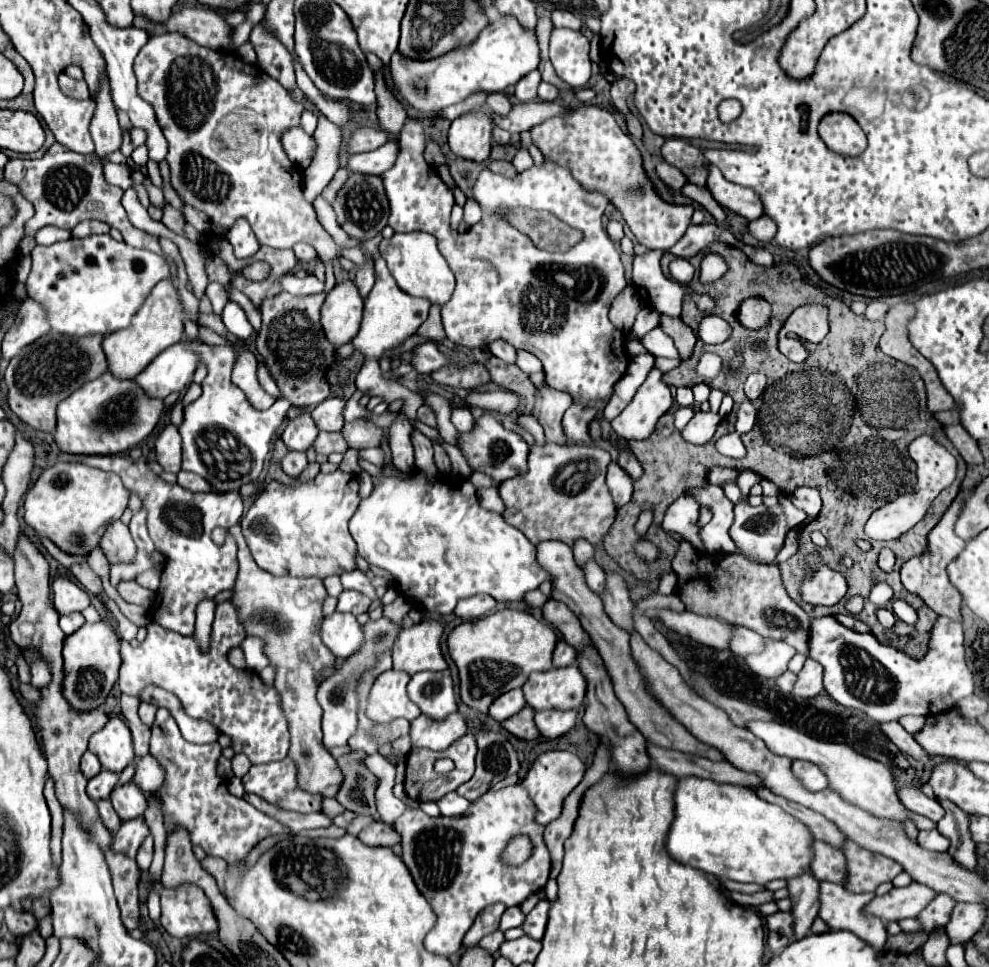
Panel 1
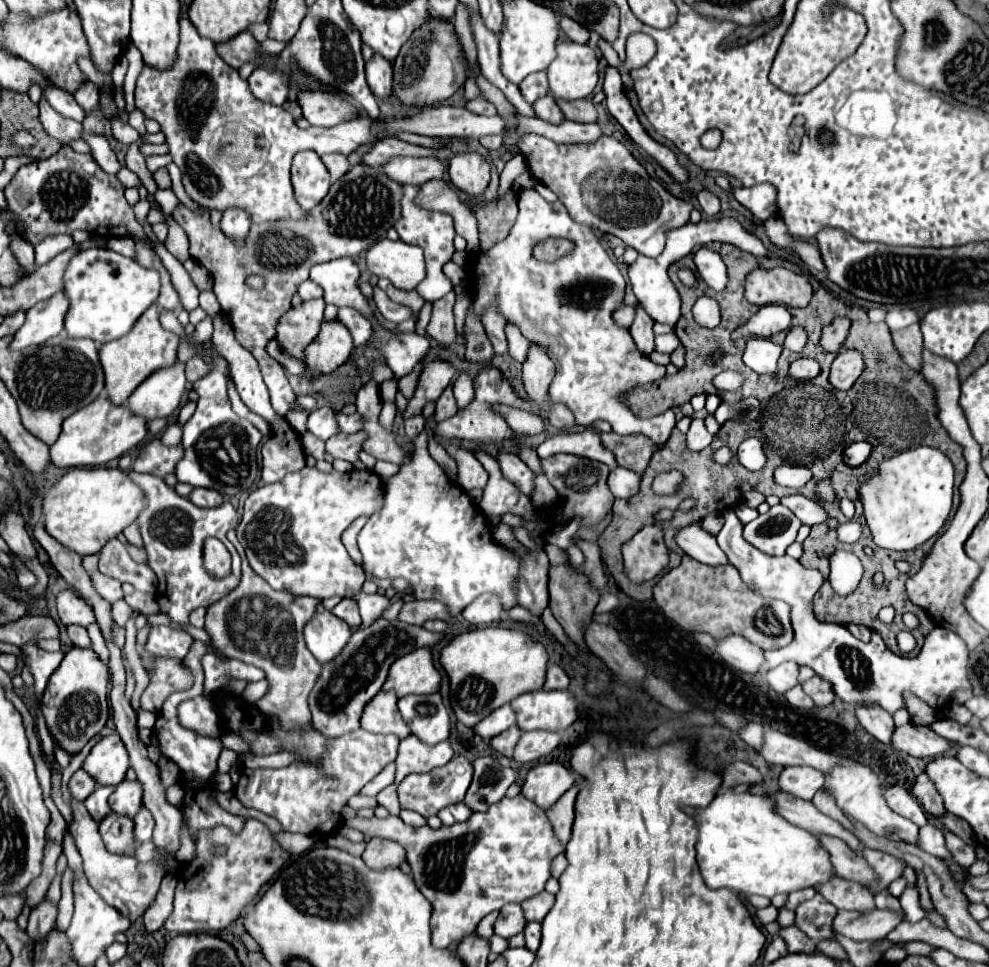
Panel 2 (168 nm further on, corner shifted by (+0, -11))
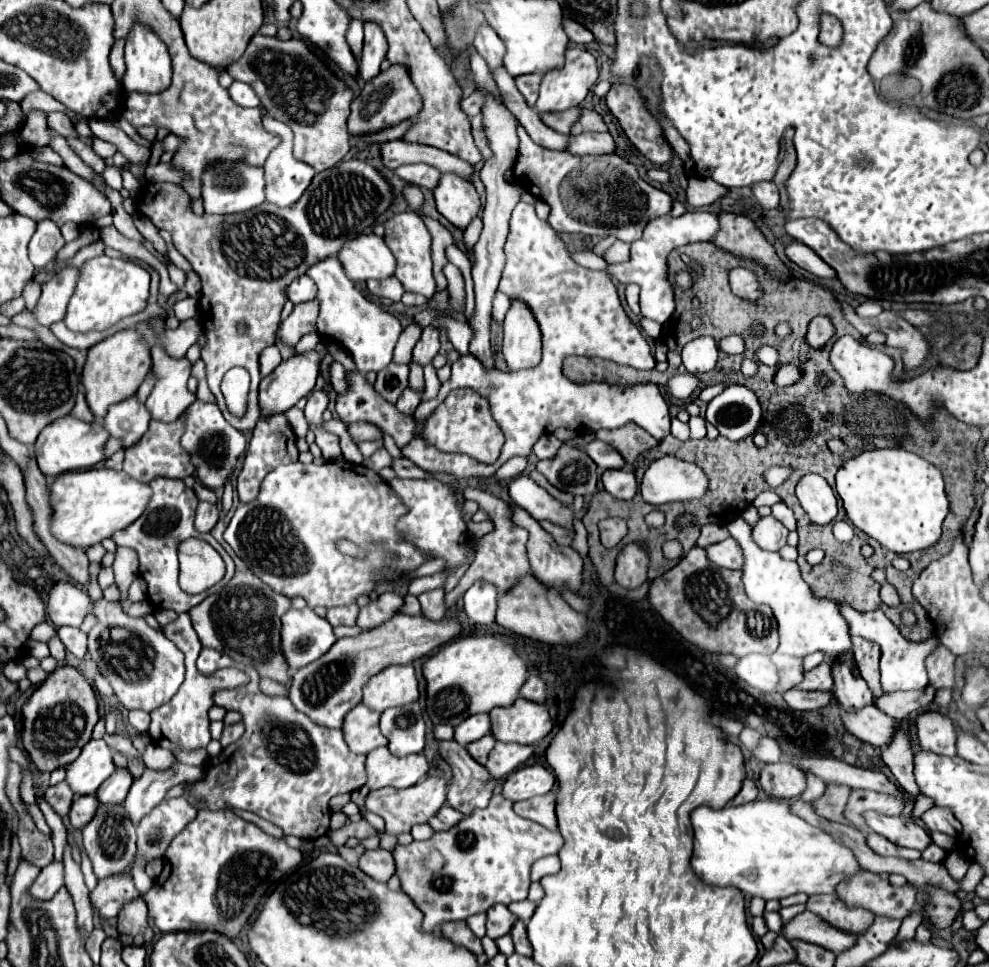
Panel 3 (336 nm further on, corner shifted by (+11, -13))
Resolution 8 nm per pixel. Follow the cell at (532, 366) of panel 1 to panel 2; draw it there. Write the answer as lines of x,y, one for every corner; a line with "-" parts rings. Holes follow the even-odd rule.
507,325
507,327
505,327
505,333
507,333
507,341
509,341
509,355
511,355
515,361
523,363
523,361
527,359
529,341
527,341
527,339
519,333
519,329
513,327
513,325

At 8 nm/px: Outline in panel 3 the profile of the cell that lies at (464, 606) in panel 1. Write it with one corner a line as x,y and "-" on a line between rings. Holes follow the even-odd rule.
474,583
464,593
464,611
472,623
490,625
496,619
498,591
492,583

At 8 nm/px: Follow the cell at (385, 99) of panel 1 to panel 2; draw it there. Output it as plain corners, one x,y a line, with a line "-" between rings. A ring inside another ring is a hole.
373,55
373,59
365,65
365,71
367,71
367,83
371,87
371,93
381,101
393,99
391,63
385,61
381,55

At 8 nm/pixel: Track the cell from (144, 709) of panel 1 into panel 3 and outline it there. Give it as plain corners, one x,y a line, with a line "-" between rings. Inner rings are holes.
130,711
128,721
136,731
146,731
148,723
150,723
150,715
146,711

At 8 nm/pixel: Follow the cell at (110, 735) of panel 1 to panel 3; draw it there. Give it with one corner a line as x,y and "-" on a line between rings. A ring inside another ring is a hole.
90,739
80,757
66,765
66,783
78,795
94,795
96,789
114,773
112,749
104,739

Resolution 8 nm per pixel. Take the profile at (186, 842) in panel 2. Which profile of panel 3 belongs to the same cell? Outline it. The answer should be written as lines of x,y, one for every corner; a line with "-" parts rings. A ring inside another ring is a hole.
182,795
176,799
164,799
148,815
144,815
144,819
140,819
140,825
136,827
138,835
136,845
140,861
136,861
136,865
132,867
132,877
138,891
140,891
140,871
144,869
144,865
152,859
164,857
170,841
184,829
184,823
190,823
196,817
196,813
198,811

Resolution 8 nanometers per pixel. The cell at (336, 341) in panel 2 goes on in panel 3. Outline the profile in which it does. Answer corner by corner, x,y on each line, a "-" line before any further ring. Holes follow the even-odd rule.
316,351
294,355
290,361
280,363
268,377
260,381
260,419
284,413
306,397
320,371
320,357

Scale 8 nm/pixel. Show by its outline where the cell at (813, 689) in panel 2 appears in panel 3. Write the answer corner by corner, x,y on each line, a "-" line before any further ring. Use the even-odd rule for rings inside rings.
822,661
812,671
806,671
804,679
798,687
804,691
830,691
832,689
832,673
830,673
828,661

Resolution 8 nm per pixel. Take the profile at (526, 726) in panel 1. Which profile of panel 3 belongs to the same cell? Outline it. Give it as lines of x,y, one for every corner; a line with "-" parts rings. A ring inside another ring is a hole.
484,735
482,739
470,743
466,749
468,749
468,753
470,753
480,765
484,765
486,759
488,759
488,753
490,753
492,747
494,747
494,743
496,743
496,741
494,741
492,735

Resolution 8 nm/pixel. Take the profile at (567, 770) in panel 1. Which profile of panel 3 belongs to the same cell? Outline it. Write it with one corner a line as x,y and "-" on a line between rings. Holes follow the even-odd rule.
528,765
522,767
518,771
514,771
512,775
508,775
502,795
510,801
522,801
522,799
530,799
536,795
544,795
552,789
554,785
554,775
544,769
542,765

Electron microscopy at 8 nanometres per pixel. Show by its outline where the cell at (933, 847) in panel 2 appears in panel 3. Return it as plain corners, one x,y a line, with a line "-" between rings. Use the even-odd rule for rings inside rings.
932,807
932,809
928,809
924,815
922,815
922,823
926,825
926,829
930,829
930,831
934,831
934,829
938,829
938,831
942,831
942,833
958,833
958,829
956,829
956,825
958,825
958,821
956,821
956,817
952,815
952,811
948,811
948,807

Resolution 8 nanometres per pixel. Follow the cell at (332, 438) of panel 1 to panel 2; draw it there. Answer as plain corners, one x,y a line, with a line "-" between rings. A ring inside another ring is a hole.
357,431
353,435
345,435
345,433
337,433
333,435
327,443
325,443
325,451
333,457
333,459
345,459
349,463
357,461
357,455
361,451
361,443
365,441
365,433

